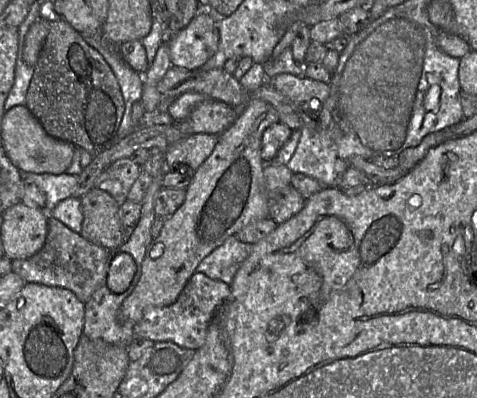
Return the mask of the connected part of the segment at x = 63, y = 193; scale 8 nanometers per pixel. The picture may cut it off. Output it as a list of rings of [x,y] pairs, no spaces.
[[[21,172],[21,177],[24,181],[32,181],[35,183],[45,194],[45,212],[51,212],[59,202],[72,197],[79,175]]]

